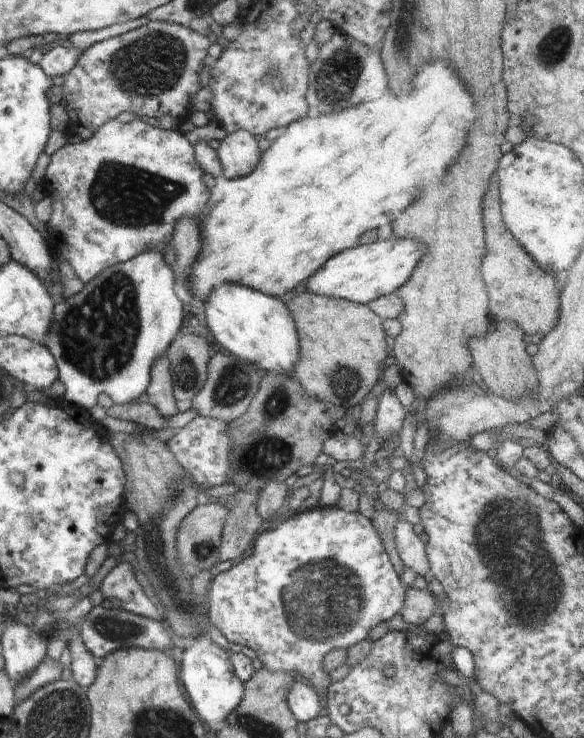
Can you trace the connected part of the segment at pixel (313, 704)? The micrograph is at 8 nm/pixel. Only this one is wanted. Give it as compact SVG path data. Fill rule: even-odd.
M294 680L290 690L286 690L288 708L299 722L308 722L320 714L320 698L317 692L307 684Z

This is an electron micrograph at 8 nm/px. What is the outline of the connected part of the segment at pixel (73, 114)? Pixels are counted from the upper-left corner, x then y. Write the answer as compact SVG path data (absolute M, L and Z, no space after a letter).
M150 22L120 36L96 42L81 52L76 66L65 74L62 84L62 101L72 126L84 128L80 134L86 138L86 132L94 136L100 126L116 119L122 112L134 112L139 116L157 119L163 116L171 116L178 121L186 119L192 114L192 98L201 89L200 72L209 59L210 45L208 36L194 32L189 26L171 22Z

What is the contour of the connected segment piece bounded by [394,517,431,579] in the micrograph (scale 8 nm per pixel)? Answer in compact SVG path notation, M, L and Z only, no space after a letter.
M400 517L394 528L394 544L406 568L427 579L431 571L426 556L426 546L414 533L412 527L406 519Z

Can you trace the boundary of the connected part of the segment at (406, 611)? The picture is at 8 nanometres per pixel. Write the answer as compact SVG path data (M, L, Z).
M412 586L405 594L400 613L406 623L420 626L425 624L433 613L437 612L435 604L437 604L437 599L429 589L418 590Z

